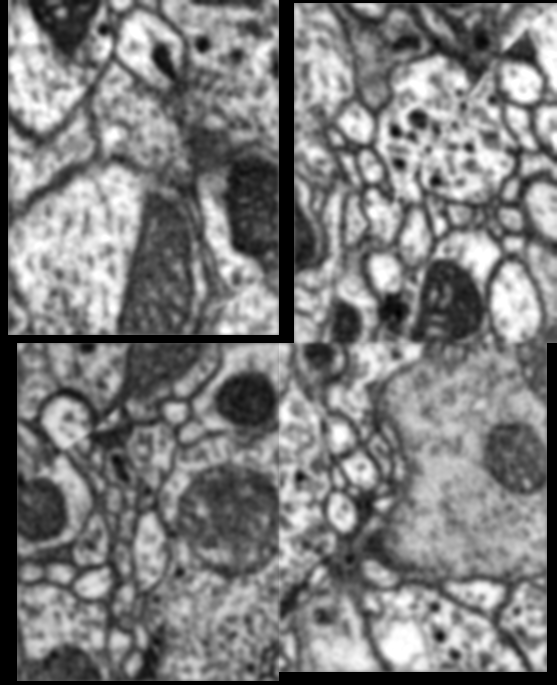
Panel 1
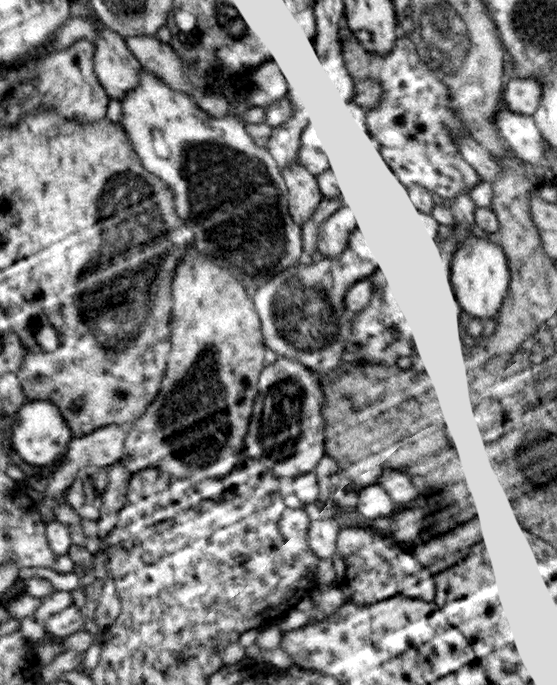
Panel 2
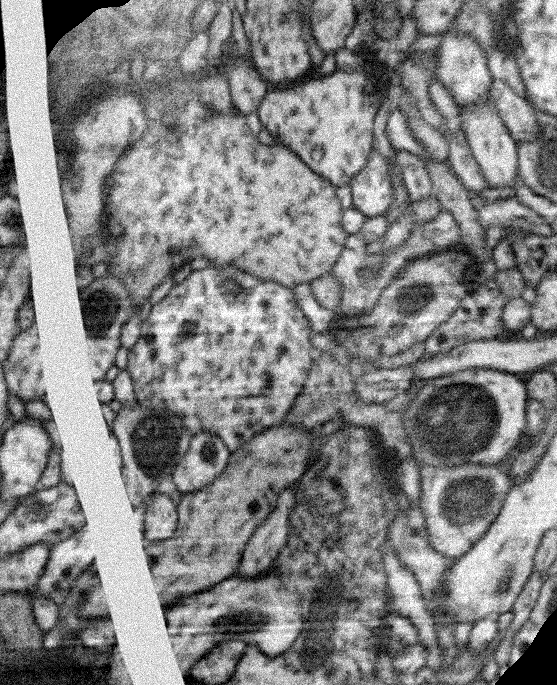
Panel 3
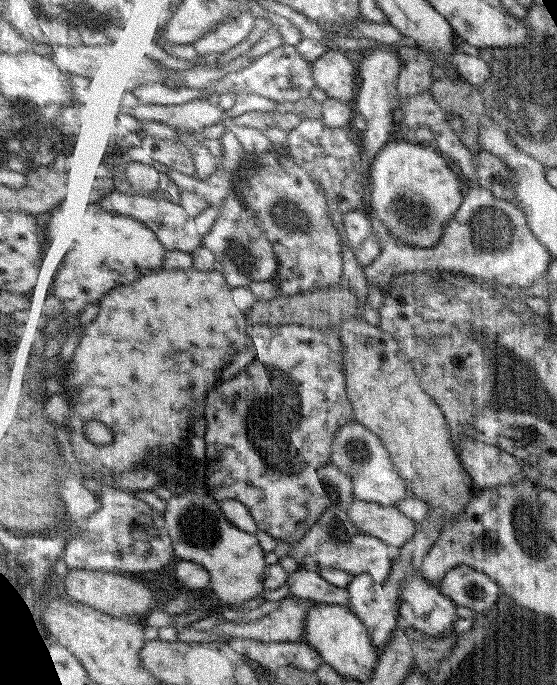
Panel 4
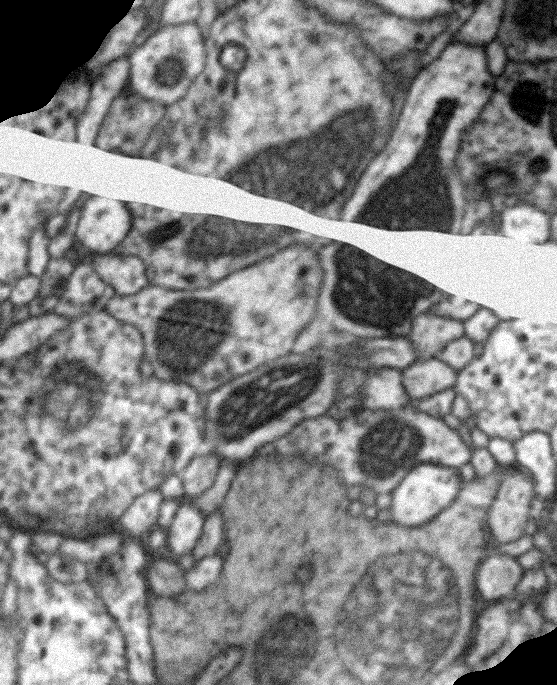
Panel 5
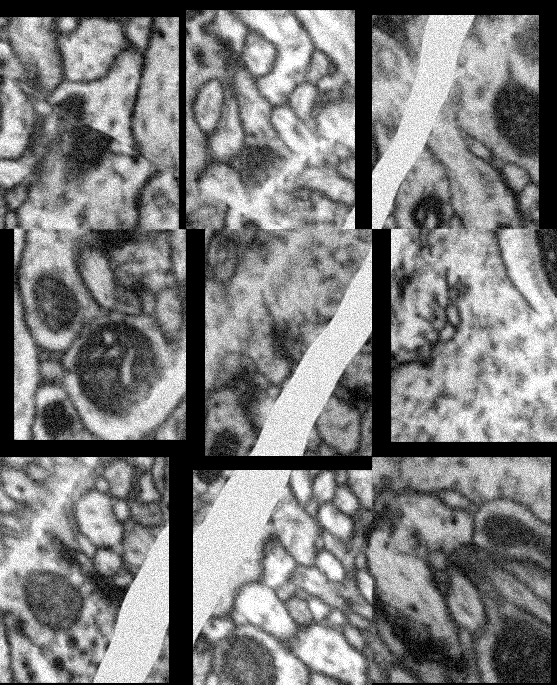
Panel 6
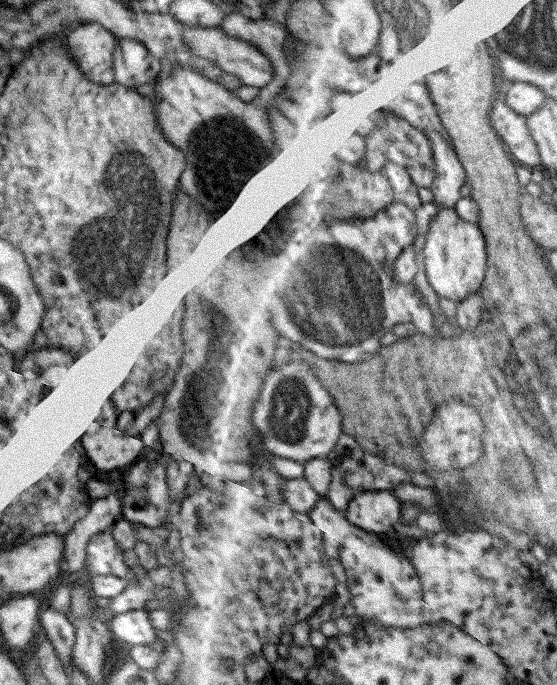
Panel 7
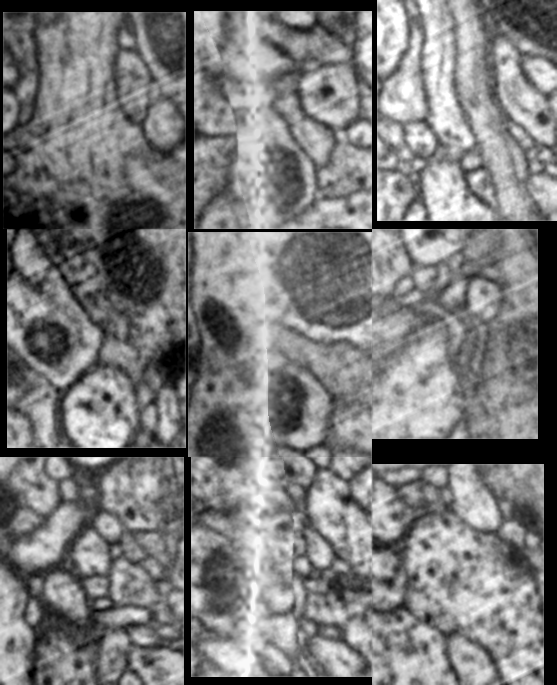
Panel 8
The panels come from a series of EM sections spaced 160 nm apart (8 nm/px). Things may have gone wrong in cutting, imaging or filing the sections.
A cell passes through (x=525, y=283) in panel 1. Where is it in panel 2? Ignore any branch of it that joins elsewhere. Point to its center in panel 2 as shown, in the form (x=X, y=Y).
(x=480, y=276)

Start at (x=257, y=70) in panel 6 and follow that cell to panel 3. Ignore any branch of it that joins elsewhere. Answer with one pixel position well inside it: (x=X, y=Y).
(x=20, y=571)

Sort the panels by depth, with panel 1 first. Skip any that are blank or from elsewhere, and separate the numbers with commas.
1, 5, 2, 7, 8, 4, 3, 6

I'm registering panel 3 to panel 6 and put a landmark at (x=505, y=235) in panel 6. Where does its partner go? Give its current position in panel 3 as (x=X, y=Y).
(x=84, y=267)

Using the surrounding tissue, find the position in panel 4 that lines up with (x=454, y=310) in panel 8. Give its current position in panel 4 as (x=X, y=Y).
(x=124, y=454)

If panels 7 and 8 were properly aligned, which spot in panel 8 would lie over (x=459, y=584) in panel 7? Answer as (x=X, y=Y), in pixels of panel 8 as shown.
(x=447, y=572)

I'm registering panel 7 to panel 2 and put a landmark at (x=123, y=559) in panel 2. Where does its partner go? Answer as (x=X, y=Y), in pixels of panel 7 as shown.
(x=181, y=562)

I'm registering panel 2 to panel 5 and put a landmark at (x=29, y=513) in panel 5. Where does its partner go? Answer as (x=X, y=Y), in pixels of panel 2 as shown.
(x=262, y=623)

